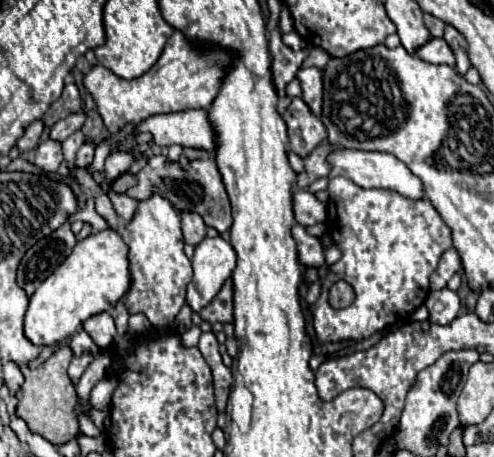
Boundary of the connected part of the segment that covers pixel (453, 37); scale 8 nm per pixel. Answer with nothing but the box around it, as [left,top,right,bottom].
[444,26,472,74]

